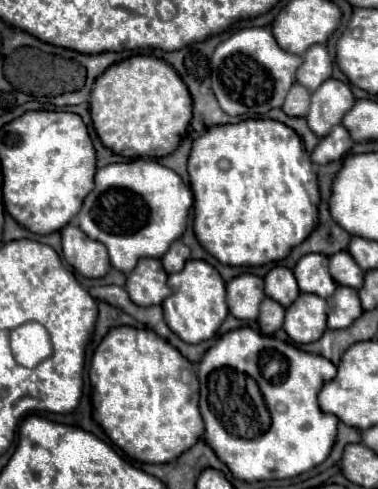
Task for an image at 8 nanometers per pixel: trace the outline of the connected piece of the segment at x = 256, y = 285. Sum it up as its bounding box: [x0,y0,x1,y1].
[227,273,263,321]

